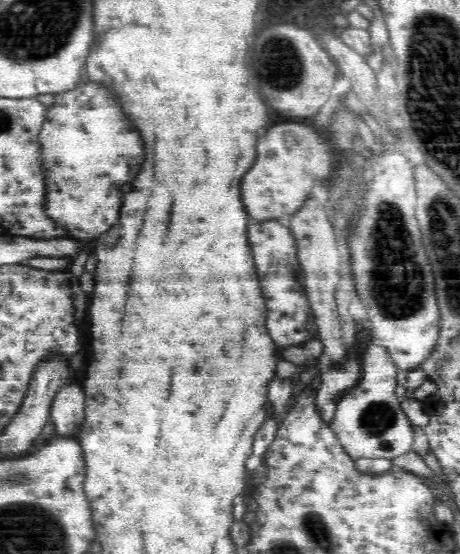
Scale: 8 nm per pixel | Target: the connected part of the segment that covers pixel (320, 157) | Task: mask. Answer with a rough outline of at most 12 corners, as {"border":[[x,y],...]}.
{"border":[[271,122],[240,179],[248,218],[301,208],[334,162],[320,133]]}

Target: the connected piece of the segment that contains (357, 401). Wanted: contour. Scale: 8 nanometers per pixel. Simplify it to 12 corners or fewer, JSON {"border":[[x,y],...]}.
{"border":[[370,345],[330,426],[352,457],[414,449],[398,367]]}

